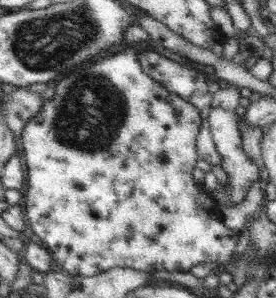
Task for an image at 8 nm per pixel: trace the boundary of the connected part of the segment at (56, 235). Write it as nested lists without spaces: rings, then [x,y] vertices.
[[[128,47],[101,61],[88,64],[85,69],[69,72],[55,86],[53,97],[46,100],[45,104],[40,112],[27,122],[23,130],[23,150],[26,163],[28,163],[29,187],[22,203],[31,229],[52,253],[56,268],[63,268],[74,275],[93,277],[115,267],[130,267],[147,273],[154,270],[192,272],[192,268],[196,264],[218,262],[222,265],[232,262],[236,248],[238,248],[240,231],[230,230],[230,228],[226,228],[222,232],[212,230],[212,226],[210,226],[212,218],[210,218],[208,210],[202,208],[200,198],[198,198],[202,194],[202,188],[192,178],[196,162],[200,160],[197,142],[203,124],[203,115],[199,107],[194,106],[175,91],[169,91],[163,83],[152,78],[143,69],[138,51]]]

